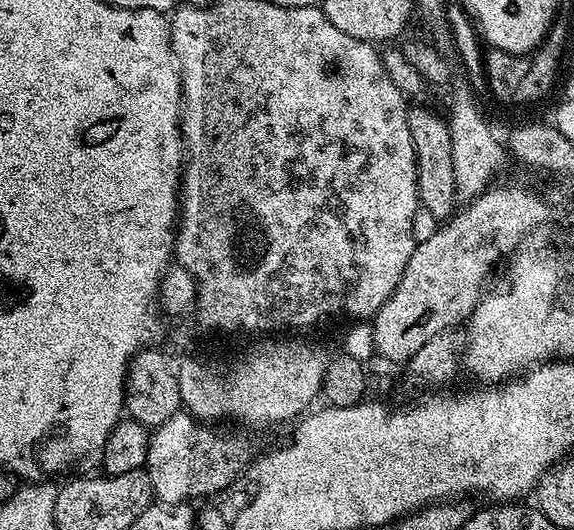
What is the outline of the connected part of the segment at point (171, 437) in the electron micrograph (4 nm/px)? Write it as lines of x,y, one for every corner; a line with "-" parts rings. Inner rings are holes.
181,412
151,431
146,469
153,481
155,497
161,503
188,504
191,498
204,500
220,494
253,461
252,446
242,435
227,434
212,426
215,425
205,424
188,412

